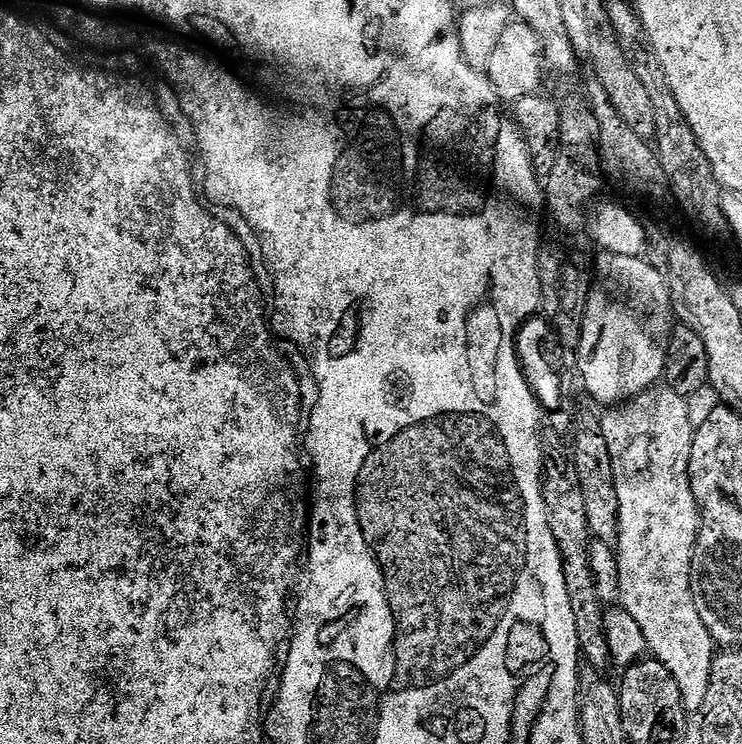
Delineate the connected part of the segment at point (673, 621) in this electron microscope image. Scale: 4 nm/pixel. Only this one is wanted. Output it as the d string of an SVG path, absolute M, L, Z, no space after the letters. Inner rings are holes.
M653 386L633 400L609 407L605 412L608 413L600 416L600 429L610 450L620 507L620 538L614 548L616 572L620 575L619 603L634 617L634 622L642 626L649 653L661 660L670 674L674 674L674 682L678 682L678 690L682 694L684 711L691 714L705 701L714 659L714 641L702 618L698 618L690 590L692 554L700 533L701 519L688 473L694 435L688 401L667 386Z

